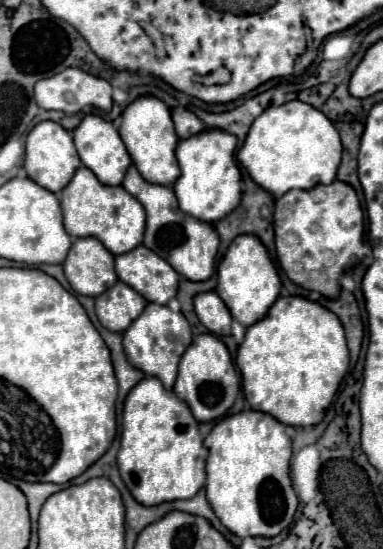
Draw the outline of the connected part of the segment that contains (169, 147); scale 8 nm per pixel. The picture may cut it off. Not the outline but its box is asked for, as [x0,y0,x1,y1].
[120,96,180,186]

